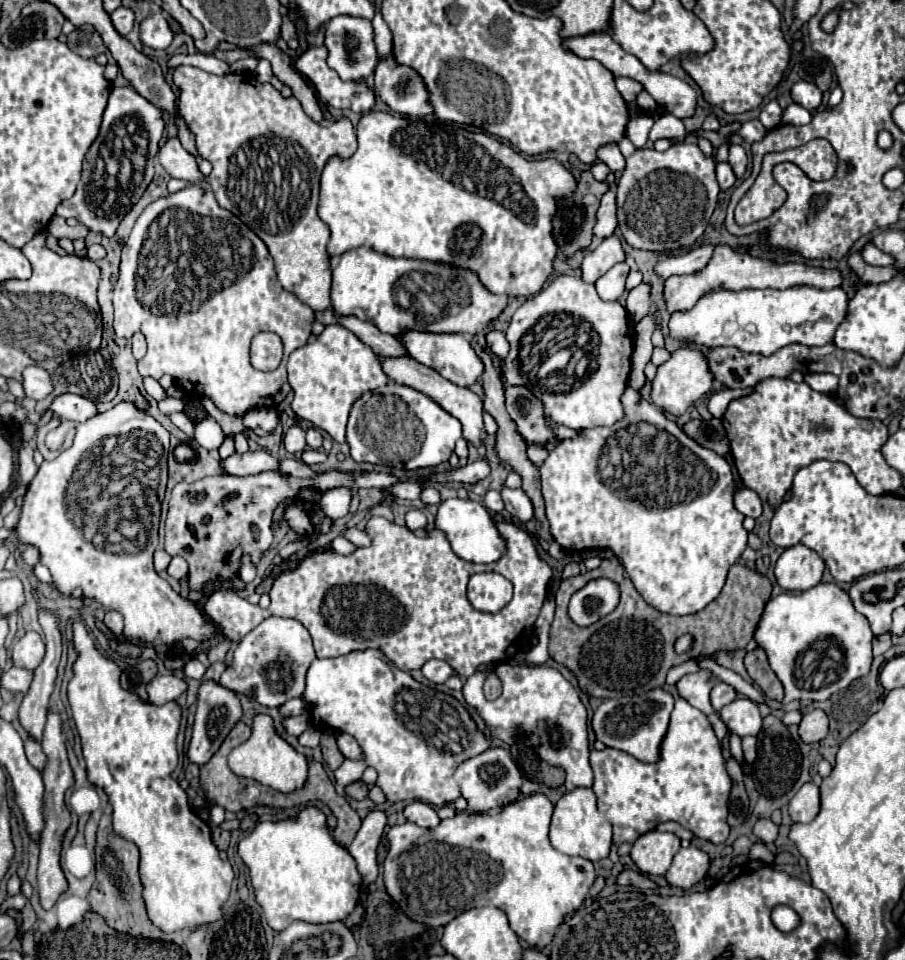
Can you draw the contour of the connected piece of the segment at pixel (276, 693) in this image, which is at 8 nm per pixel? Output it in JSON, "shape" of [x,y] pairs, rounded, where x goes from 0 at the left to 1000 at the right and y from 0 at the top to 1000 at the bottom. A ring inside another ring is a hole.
{"shape":[[[297,643],[291,649],[286,649],[277,659],[273,659],[269,668],[262,672],[257,680],[257,691],[244,703],[242,714],[264,724],[273,724],[277,718],[286,734],[308,736],[319,728],[335,724],[337,701],[346,686],[348,686],[348,676],[344,661],[335,651],[330,651],[330,647]],[[273,697],[277,697],[277,703],[271,701]],[[291,703],[293,703],[293,714],[291,714]]]}

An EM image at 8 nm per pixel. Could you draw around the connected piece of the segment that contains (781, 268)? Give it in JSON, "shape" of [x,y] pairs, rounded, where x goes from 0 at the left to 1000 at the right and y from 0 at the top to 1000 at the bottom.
{"shape":[[[794,255],[790,264],[786,266],[786,272],[772,280],[772,284],[764,286],[746,286],[735,293],[735,309],[737,309],[737,324],[761,324],[772,314],[772,309],[779,309],[781,305],[788,305],[790,301],[872,301],[874,297],[896,297],[903,301],[923,301],[931,295],[931,286],[927,280],[909,280],[909,278],[894,278],[887,274],[852,274],[843,270],[834,270],[825,264],[810,261],[803,255]]]}

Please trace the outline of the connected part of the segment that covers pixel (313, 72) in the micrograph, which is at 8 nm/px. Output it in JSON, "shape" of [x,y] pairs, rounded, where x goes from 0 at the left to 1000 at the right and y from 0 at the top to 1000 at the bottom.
{"shape":[[[346,49],[328,59],[326,70],[337,78],[350,93],[352,101],[366,111],[388,114],[397,118],[410,116],[414,109],[414,97],[403,86],[377,84],[375,78],[361,70],[359,49]]]}

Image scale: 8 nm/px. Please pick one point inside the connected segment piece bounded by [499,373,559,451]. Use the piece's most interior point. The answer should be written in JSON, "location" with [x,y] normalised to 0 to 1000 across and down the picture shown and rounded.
{"location":[579,425]}

